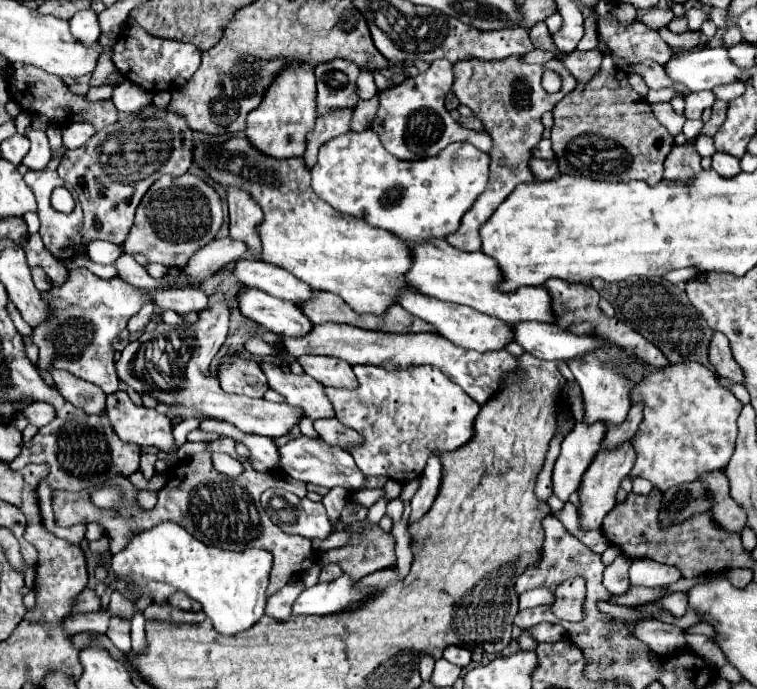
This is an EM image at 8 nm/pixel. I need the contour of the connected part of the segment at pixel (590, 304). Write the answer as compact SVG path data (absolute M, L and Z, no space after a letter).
M552 279L544 287L548 287L552 293L552 305L556 309L556 325L560 325L562 329L568 329L576 335L592 335L594 333L594 335L606 337L608 341L616 341L620 347L632 349L636 355L644 357L654 367L668 367L670 365L670 361L662 355L662 351L656 349L650 341L646 341L640 333L636 333L634 329L630 329L628 325L624 325L616 317L606 317L598 307L598 293L590 285L576 285L576 283Z

